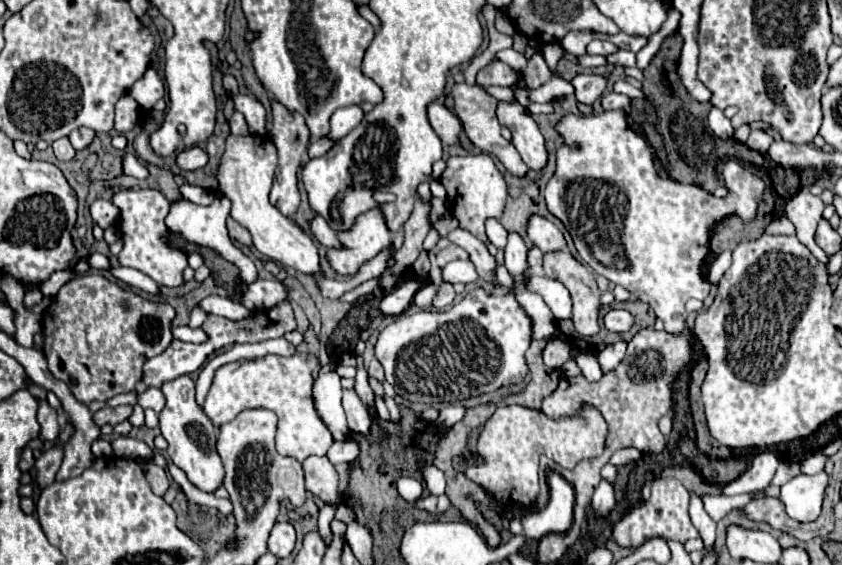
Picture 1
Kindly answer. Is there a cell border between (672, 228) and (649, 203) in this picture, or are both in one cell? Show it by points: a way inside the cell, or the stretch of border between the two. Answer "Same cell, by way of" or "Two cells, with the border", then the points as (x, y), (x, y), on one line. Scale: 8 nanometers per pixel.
Same cell, by way of (655, 222)

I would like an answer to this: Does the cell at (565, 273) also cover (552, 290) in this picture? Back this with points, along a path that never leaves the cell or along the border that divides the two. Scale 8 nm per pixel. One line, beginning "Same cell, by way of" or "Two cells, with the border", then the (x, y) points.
Two cells, with the border (542, 272), (548, 277), (563, 283), (570, 292), (573, 305), (572, 318), (569, 322)

